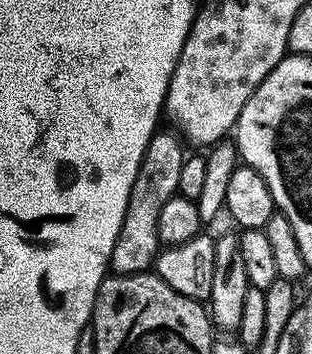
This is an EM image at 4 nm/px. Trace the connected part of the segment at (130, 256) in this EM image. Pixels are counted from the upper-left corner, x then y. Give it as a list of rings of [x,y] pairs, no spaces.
[[[159,131],[154,134],[152,143],[148,143],[140,175],[136,175],[136,187],[132,187],[132,195],[128,199],[124,227],[120,227],[120,239],[116,239],[110,260],[110,269],[119,277],[151,272],[155,268],[158,254],[164,248],[160,239],[160,215],[170,200],[179,196],[180,175],[188,156],[183,138],[177,132],[169,132]]]

